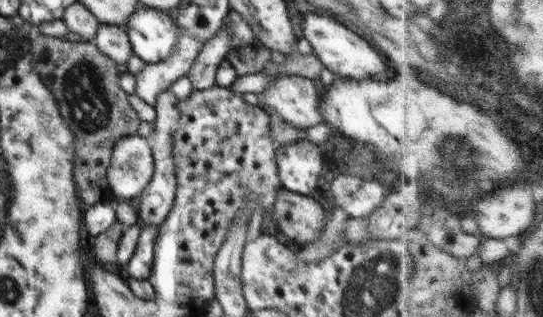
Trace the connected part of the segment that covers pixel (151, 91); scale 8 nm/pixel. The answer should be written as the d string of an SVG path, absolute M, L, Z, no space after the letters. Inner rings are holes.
M183 33L169 57L157 63L145 63L136 75L137 97L154 106L161 92L171 87L176 79L186 75L204 43L205 41Z

